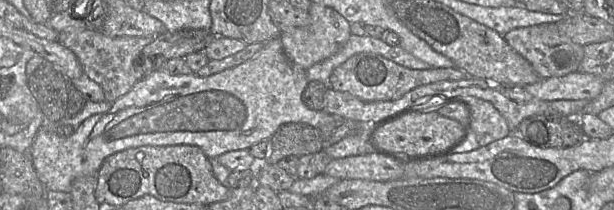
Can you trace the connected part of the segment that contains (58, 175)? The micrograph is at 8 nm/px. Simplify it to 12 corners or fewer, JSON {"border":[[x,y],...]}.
{"border":[[279,36],[214,75],[141,79],[67,138],[42,126],[29,155],[69,193],[110,155],[249,150],[308,108],[306,70]]}

